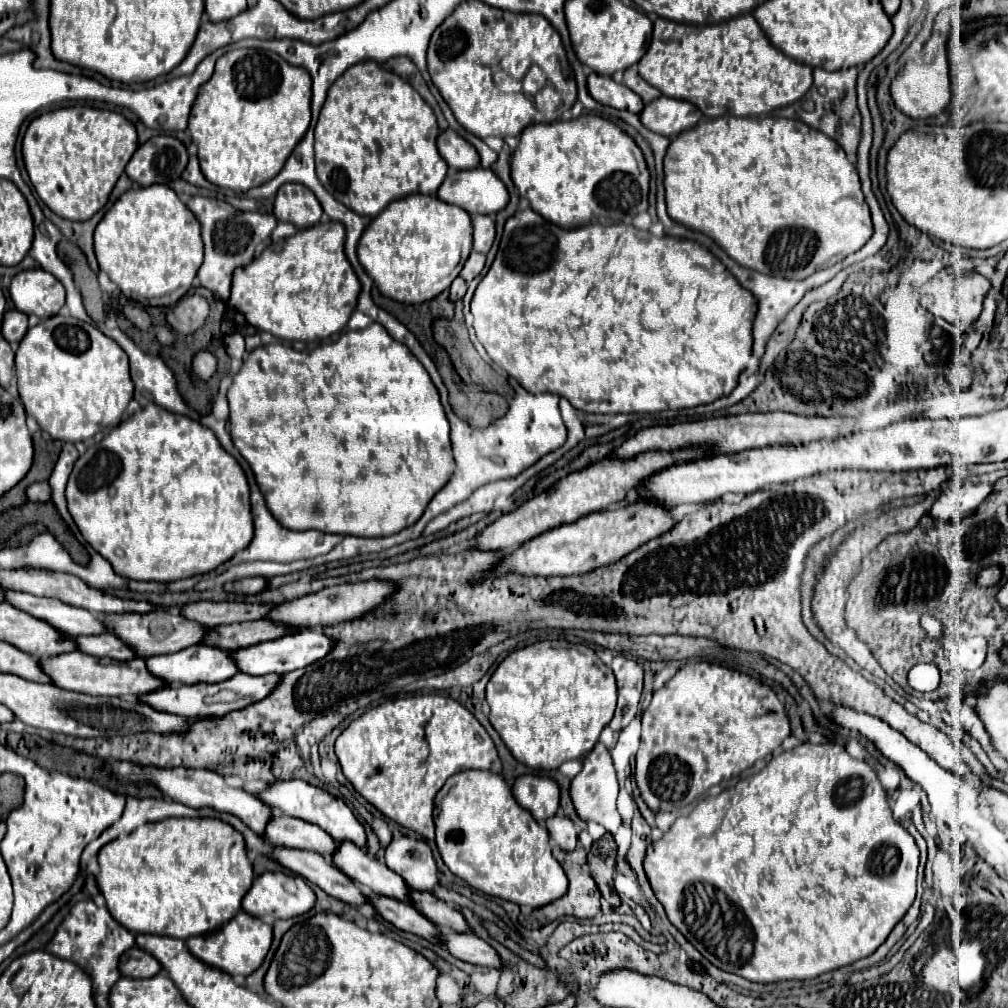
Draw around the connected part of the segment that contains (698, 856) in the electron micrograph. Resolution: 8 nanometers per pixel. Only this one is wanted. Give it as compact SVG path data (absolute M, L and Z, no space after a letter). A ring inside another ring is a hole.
M805 742L805 744L797 746L797 748L791 748L791 750L783 752L783 754L779 754L779 756L775 756L759 774L739 780L733 788L723 790L719 796L707 796L705 800L701 800L701 802L697 804L697 808L693 808L691 814L679 816L679 818L675 820L675 824L671 826L671 830L669 830L667 834L663 834L661 840L657 840L657 842L653 842L653 844L649 846L647 856L645 856L645 872L647 872L647 878L649 878L651 886L653 886L653 892L655 892L657 900L663 904L663 908L665 908L665 912L667 912L671 924L673 924L673 926L675 926L675 928L713 964L713 966L717 966L717 968L721 968L721 970L725 970L725 972L743 976L743 978L747 978L747 980L751 980L751 982L779 982L779 980L807 980L807 978L817 978L817 976L823 974L823 972L831 972L831 970L835 970L835 968L841 968L841 966L847 966L847 964L853 964L853 962L857 962L857 960L861 960L861 958L871 956L871 954L887 940L887 936L891 934L893 926L895 926L895 924L907 914L907 910L911 908L911 904L913 904L913 900L915 900L917 866L919 866L919 848L917 848L913 836L911 836L899 822L893 820L891 810L889 810L889 804L887 804L887 794L885 794L885 790L883 790L883 786L881 786L881 782L879 782L875 770L873 770L867 762L849 756L849 752L847 752L841 744L835 744L835 742L825 742L825 744L811 744L811 742ZM747 950L753 950L751 956L745 956Z

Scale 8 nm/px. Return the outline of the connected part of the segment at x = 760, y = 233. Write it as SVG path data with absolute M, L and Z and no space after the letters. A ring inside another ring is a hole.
M721 116L721 118L711 118L711 120L701 120L695 128L685 130L679 134L675 140L671 140L671 146L665 156L665 198L667 198L667 210L669 216L689 228L695 228L707 236L711 236L719 246L725 246L727 254L739 262L745 268L771 274L771 276L781 276L781 278L795 278L803 280L817 272L823 264L827 264L831 258L839 256L849 256L857 250L861 250L871 234L873 234L873 220L869 206L865 202L859 174L855 164L847 160L843 154L843 148L833 140L827 138L823 132L799 122L799 120L787 120L787 118L769 118L769 116L755 116L755 118L737 118L737 116Z

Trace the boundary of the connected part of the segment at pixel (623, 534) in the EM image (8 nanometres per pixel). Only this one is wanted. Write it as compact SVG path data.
M637 498L633 502L623 502L613 510L601 510L585 516L573 524L557 526L541 536L535 536L521 544L515 552L507 554L497 568L497 574L519 572L527 576L571 576L585 574L599 566L617 562L631 550L639 548L643 542L649 542L661 536L665 530L671 530L677 524L671 510L659 504L657 500Z

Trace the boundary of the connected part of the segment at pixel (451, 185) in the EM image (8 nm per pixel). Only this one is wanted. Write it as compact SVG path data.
M473 168L449 172L439 186L437 196L443 202L457 204L469 214L497 214L509 204L505 184L491 168Z

